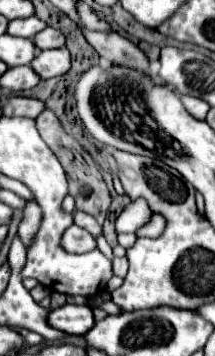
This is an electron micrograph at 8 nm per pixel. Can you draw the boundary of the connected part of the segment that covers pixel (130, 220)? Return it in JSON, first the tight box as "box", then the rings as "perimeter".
{"box":[116,199,152,233],"perimeter":[[[144,199],[130,201],[130,205],[126,205],[116,217],[116,233],[136,233],[150,221],[150,217],[152,209],[144,203]]]}

